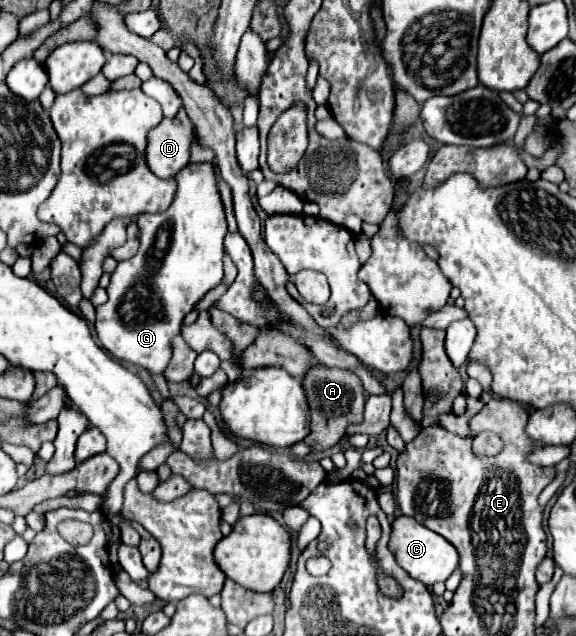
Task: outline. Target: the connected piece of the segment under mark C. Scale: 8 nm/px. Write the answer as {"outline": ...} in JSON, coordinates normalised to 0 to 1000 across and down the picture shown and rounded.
{"outline":[[[694,810],[681,822],[681,838],[677,838],[677,863],[691,882],[691,888],[722,914],[733,914],[740,923],[750,923],[757,914],[774,914],[785,898],[795,892],[795,869],[792,863],[767,844],[757,841],[753,835],[740,832],[715,813]]]}

